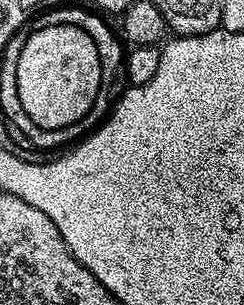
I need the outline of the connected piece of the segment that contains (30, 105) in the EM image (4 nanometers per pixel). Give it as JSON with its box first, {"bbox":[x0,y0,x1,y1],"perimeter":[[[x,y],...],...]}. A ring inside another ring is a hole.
{"bbox":[18,26,106,131],"perimeter":[[[52,26],[41,30],[32,29],[26,42],[26,47],[22,47],[22,55],[18,55],[18,99],[22,103],[22,111],[39,129],[55,129],[57,131],[67,130],[69,125],[78,125],[89,116],[92,104],[96,101],[96,96],[100,93],[100,80],[105,80],[106,74],[101,68],[96,68],[96,49],[88,42],[87,37],[83,37],[83,32],[78,27]]]}

